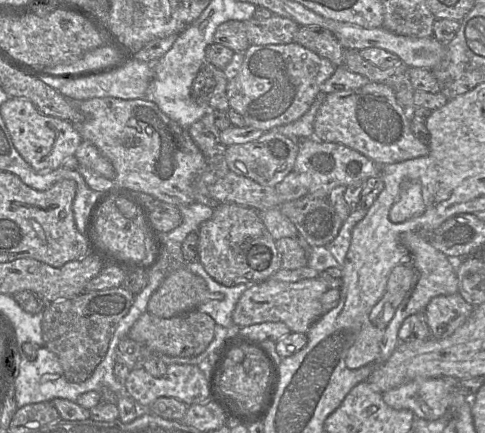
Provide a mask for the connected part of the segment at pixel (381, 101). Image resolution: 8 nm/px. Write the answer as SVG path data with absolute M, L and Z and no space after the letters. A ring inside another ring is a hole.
M369 82L355 89L340 90L325 95L314 119L314 137L323 142L343 144L352 148L380 166L427 156L429 147L417 138L410 128L411 115L397 101L393 90L384 84Z

